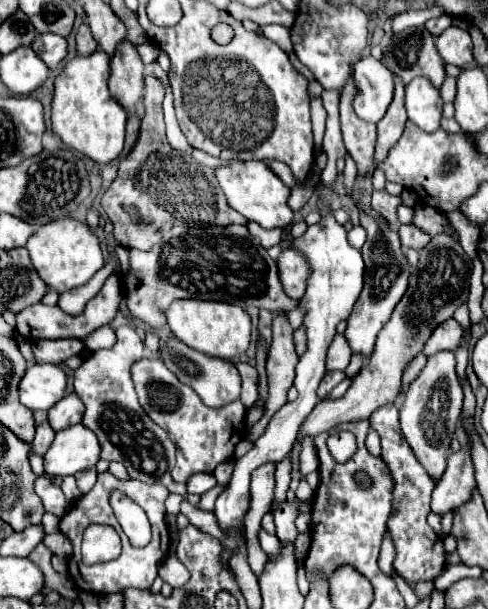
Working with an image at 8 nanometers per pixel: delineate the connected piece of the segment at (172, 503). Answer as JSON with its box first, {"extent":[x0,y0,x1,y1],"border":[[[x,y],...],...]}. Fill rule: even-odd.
{"extent":[165,495,183,517],"border":[[[169,495],[167,497],[167,501],[165,501],[165,511],[167,511],[167,517],[171,517],[171,515],[179,515],[181,511],[179,511],[179,505],[181,505],[181,501],[183,501],[183,497],[181,495]]]}

